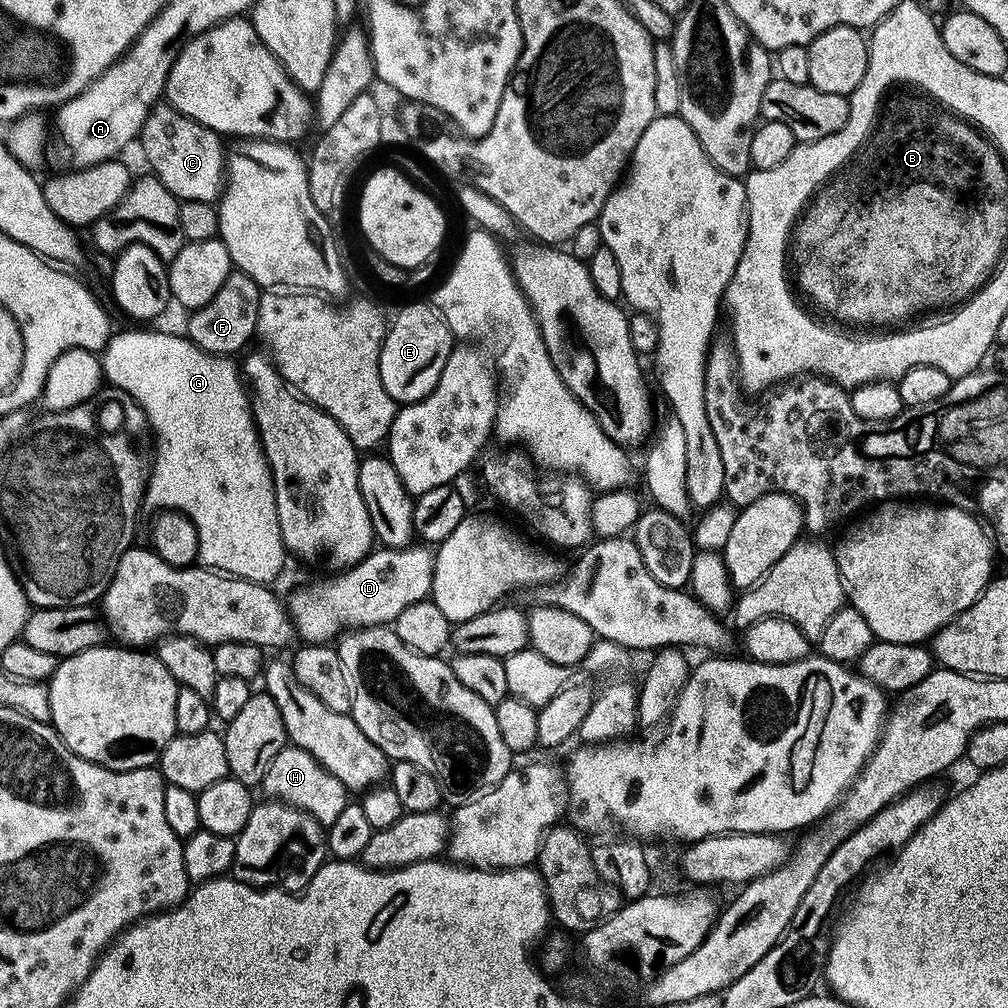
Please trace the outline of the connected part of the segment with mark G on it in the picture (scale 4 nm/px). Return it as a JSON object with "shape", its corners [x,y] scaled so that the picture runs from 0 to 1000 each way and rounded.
{"shape":[[[131,323],[128,329],[119,329],[116,331],[108,332],[106,341],[103,342],[101,346],[101,360],[103,362],[103,376],[109,382],[112,381],[112,386],[118,387],[122,392],[135,397],[140,403],[147,403],[147,400],[151,397],[151,405],[149,404],[149,420],[151,422],[151,431],[153,434],[153,455],[151,457],[151,471],[147,474],[147,487],[145,489],[146,499],[152,500],[155,506],[174,506],[177,508],[182,508],[183,511],[188,512],[192,518],[192,522],[196,526],[196,556],[199,561],[203,563],[209,563],[219,569],[225,569],[227,571],[236,571],[240,575],[251,575],[254,579],[265,579],[269,580],[271,578],[270,574],[277,569],[282,563],[282,552],[284,553],[284,545],[280,534],[278,533],[278,523],[276,522],[276,506],[274,505],[274,499],[272,498],[272,478],[270,477],[270,467],[266,461],[266,455],[262,452],[262,444],[258,440],[258,432],[254,429],[254,420],[250,414],[250,400],[246,398],[246,387],[242,379],[242,374],[240,372],[239,366],[236,364],[235,358],[233,361],[233,356],[224,353],[213,353],[211,349],[205,349],[196,344],[195,341],[190,340],[187,336],[186,332],[179,331],[179,333],[174,333],[171,329],[146,329],[146,324],[143,323]]]}

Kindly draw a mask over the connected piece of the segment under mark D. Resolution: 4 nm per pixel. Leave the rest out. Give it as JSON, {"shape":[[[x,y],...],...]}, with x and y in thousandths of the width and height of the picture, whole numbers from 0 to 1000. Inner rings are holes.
{"shape":[[[425,542],[403,544],[374,543],[365,549],[355,560],[338,566],[322,579],[306,579],[298,583],[290,592],[285,592],[284,602],[290,615],[293,630],[304,639],[325,639],[332,636],[342,625],[385,621],[392,617],[399,605],[426,594],[429,575],[430,545]]]}

